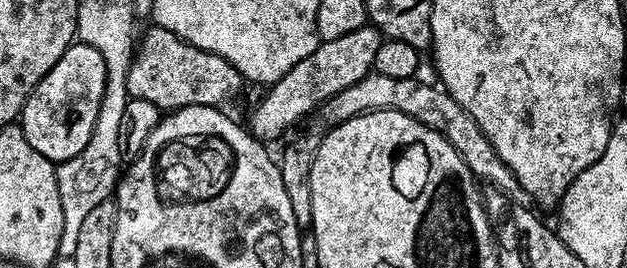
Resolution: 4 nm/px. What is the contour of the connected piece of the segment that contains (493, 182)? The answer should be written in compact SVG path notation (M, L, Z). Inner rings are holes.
M372 72L364 76L364 80L352 84L352 88L344 88L344 92L340 92L335 98L325 103L321 107L320 115L322 114L323 120L327 122L325 125L333 128L340 122L347 122L349 118L355 118L373 110L404 112L404 116L412 116L412 120L420 120L420 124L440 132L440 136L444 136L444 140L448 140L448 144L452 144L452 148L460 152L464 164L468 164L468 168L479 183L486 185L487 182L487 187L502 190L509 198L525 199L524 188L516 180L512 168L508 168L508 164L500 160L496 148L492 148L492 140L484 136L484 128L480 128L480 124L472 120L468 111L460 108L456 100L452 100L452 96L445 88L439 88L433 81L432 83L421 82L420 79L421 77L415 76L396 80L392 76L380 76Z

